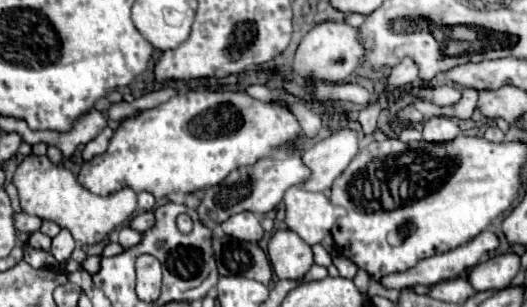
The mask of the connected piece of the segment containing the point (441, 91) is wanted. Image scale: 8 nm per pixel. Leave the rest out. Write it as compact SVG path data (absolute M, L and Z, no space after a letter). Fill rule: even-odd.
M433 86L433 88L417 88L413 94L433 102L433 104L441 104L441 106L447 106L447 104L455 104L459 98L461 98L461 92L459 88L449 88L449 86Z

